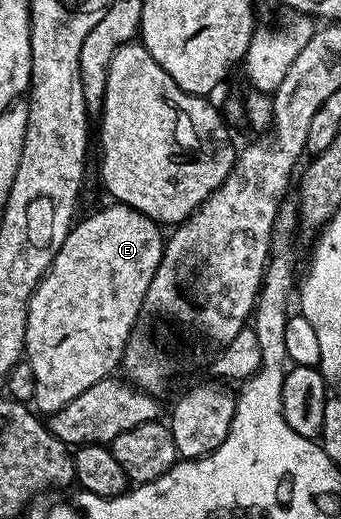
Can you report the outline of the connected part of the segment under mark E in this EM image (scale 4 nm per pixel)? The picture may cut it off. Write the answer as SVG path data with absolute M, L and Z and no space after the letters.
M117 201L111 202L109 205L111 207L106 207L103 211L88 216L87 219L79 218L75 222L74 226L70 228L68 237L64 237L64 245L60 245L60 253L56 253L52 265L46 270L46 275L38 282L38 287L30 298L24 359L25 362L32 365L32 373L36 376L36 393L32 400L33 406L46 417L56 414L60 409L64 409L64 405L68 405L68 401L74 400L75 397L80 397L80 393L84 393L84 389L92 389L92 385L96 385L96 381L109 379L117 372L114 370L119 370L122 357L126 353L126 345L135 334L134 326L138 323L138 314L144 311L146 307L148 285L152 285L152 277L160 265L160 257L164 246L163 228L155 223L153 219L149 219L144 213L140 213L128 205Z

